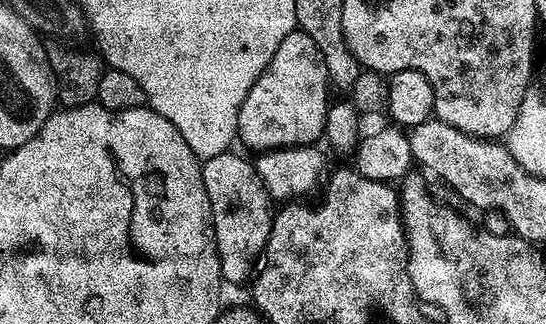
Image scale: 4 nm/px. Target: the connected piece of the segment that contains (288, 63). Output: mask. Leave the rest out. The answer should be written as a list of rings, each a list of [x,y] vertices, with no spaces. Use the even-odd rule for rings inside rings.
[[[295,29],[280,41],[272,61],[260,73],[256,85],[248,89],[244,105],[238,110],[238,134],[257,152],[277,147],[317,144],[326,129],[326,108],[332,86],[316,42],[308,33]],[[327,98],[327,99],[326,99]]]

